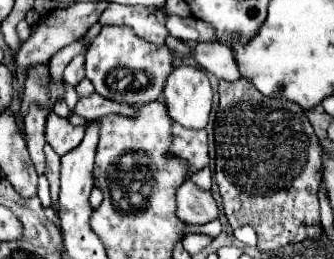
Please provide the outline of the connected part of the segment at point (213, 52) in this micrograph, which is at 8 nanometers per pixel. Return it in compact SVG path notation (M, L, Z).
M199 43L193 49L193 59L199 63L199 67L213 73L217 79L225 81L237 81L239 69L233 59L233 53L225 45L211 45L211 43Z

